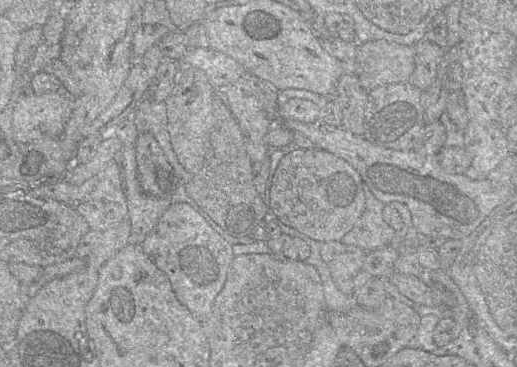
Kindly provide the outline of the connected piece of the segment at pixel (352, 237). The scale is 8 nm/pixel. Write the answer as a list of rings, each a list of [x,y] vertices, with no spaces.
[[[365,185],[364,194],[365,209],[361,217],[340,241],[346,245],[357,246],[366,252],[395,245],[401,237],[382,217],[386,204],[378,200]]]

